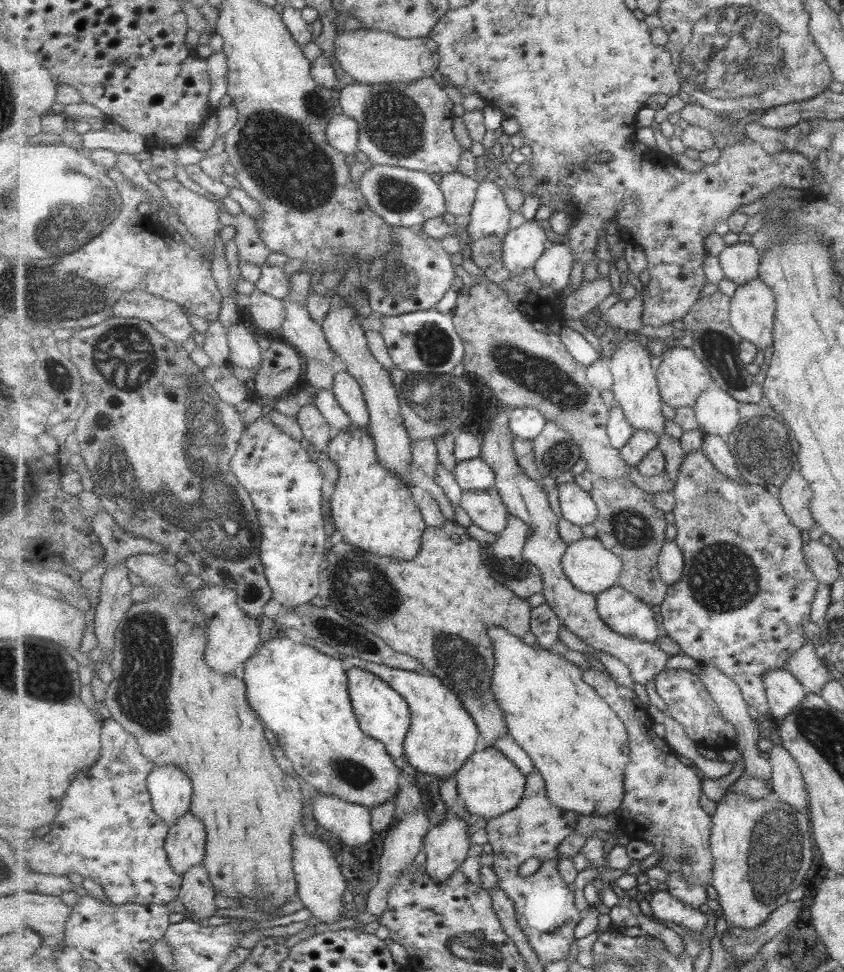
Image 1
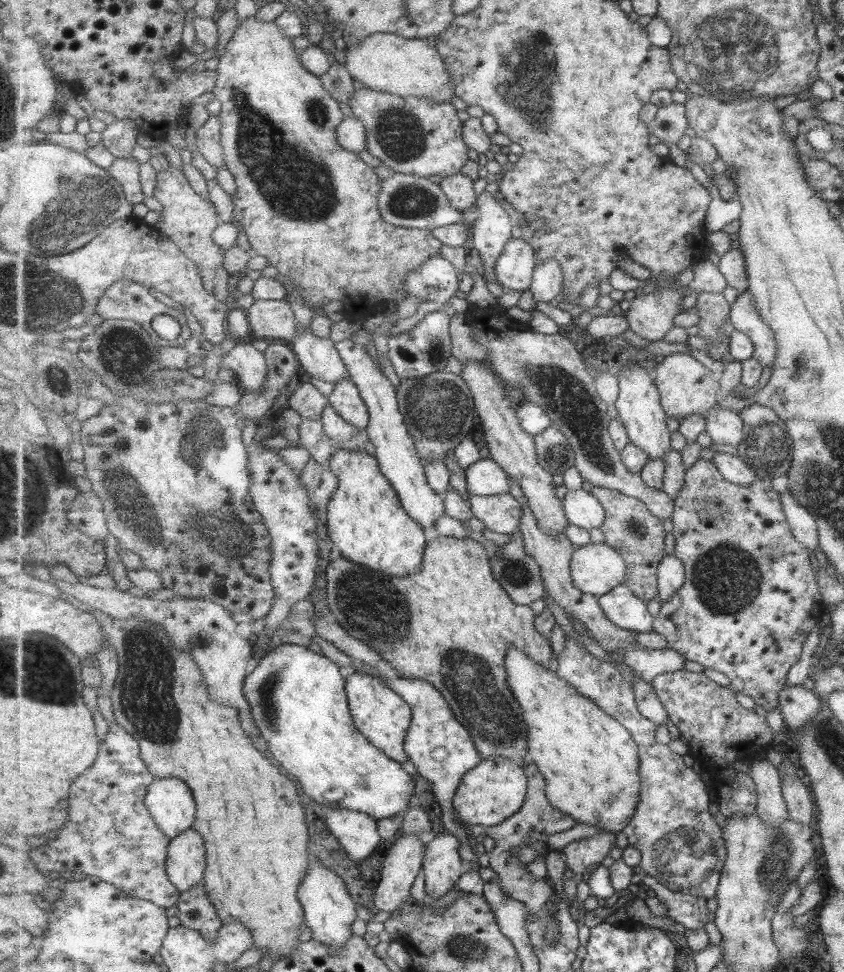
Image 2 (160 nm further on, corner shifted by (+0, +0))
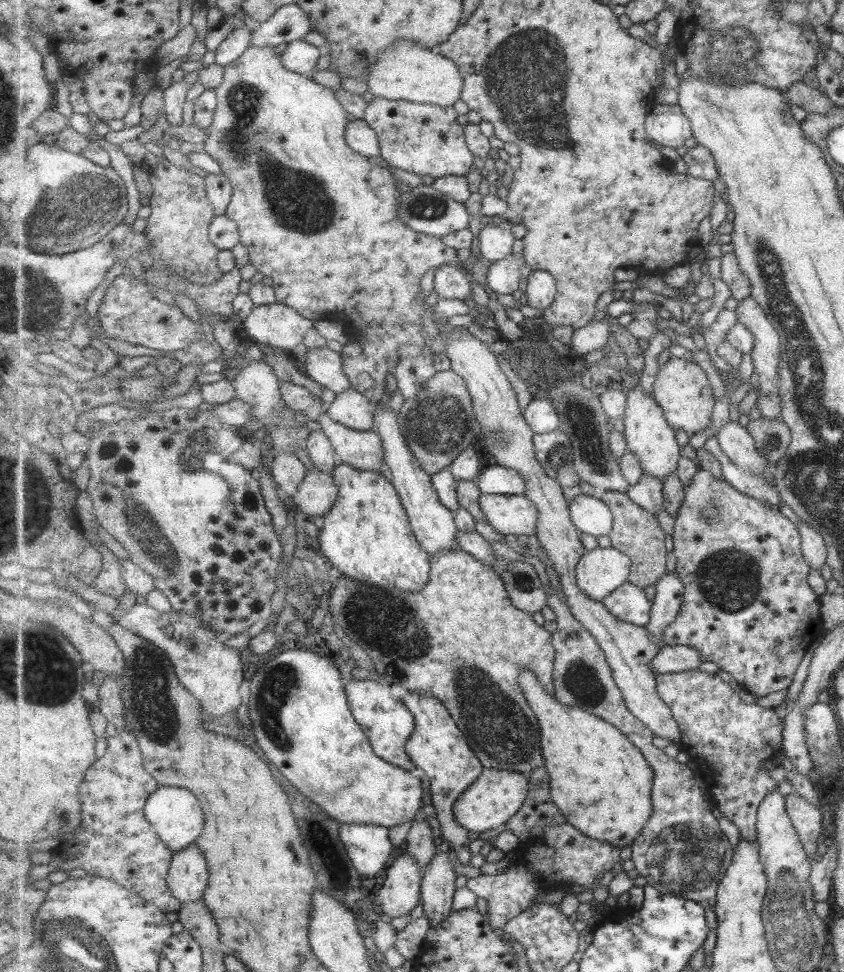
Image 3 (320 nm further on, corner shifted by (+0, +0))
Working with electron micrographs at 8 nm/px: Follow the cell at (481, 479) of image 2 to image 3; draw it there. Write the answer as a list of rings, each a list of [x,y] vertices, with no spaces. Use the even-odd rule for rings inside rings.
[[[499,464],[483,469],[477,482],[482,494],[525,495],[528,489],[526,478],[518,470]]]

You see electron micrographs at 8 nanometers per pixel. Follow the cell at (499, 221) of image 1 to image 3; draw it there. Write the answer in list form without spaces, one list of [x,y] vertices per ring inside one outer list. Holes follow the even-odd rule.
[[[506,220],[488,223],[480,231],[480,252],[485,261],[497,262],[513,254],[515,236]]]

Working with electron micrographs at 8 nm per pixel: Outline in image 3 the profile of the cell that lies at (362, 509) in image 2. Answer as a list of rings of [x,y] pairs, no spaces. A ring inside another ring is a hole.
[[[347,462],[339,464],[332,474],[339,492],[337,502],[324,517],[319,535],[322,553],[341,574],[355,581],[387,591],[419,592],[425,589],[430,582],[432,557],[415,536],[406,507],[389,475],[374,470],[359,470]]]

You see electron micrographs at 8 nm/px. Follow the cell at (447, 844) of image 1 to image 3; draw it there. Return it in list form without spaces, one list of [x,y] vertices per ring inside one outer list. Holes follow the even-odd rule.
[[[448,851],[437,853],[422,881],[423,913],[432,928],[439,928],[454,908],[454,896],[458,891],[457,872]]]

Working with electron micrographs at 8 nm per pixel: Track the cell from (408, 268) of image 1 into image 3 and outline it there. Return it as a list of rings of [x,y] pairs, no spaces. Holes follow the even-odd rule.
[[[455,264],[443,265],[435,270],[434,283],[439,298],[458,298],[463,301],[473,294],[471,278],[459,272]]]

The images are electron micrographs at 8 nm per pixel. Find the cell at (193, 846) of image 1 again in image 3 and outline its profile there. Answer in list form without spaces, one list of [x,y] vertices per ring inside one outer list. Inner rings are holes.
[[[196,844],[174,853],[168,885],[182,904],[199,902],[204,898],[210,882],[210,870],[205,856]]]

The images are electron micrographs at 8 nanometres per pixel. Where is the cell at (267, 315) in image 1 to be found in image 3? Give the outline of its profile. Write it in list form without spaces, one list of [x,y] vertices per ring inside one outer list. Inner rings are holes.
[[[277,302],[256,306],[243,326],[255,343],[265,343],[282,352],[291,353],[313,329],[313,320],[305,318],[294,308]]]

